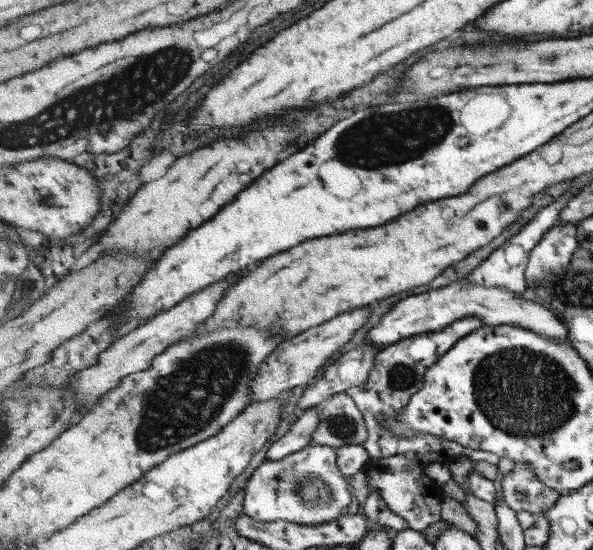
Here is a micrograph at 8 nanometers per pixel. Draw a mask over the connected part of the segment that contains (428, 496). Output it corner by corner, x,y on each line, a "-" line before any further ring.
405,454
391,458
372,458
362,468
370,489
377,489
388,508
399,518
404,519
410,529
424,532
442,520
443,501
447,498
444,488
426,473
423,464
409,460

